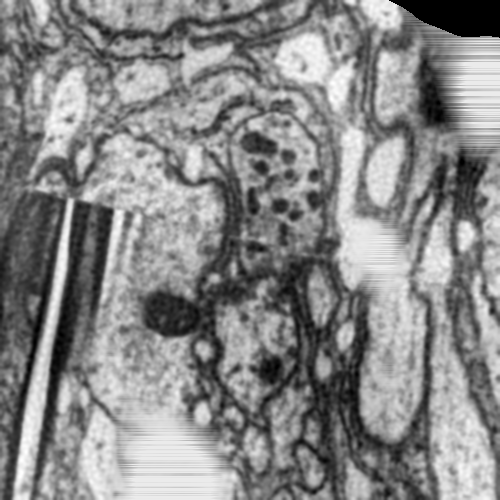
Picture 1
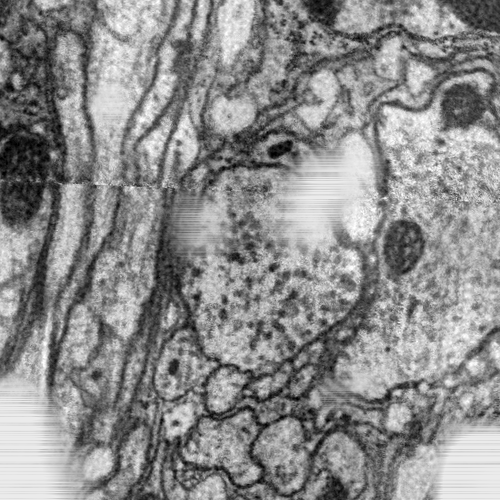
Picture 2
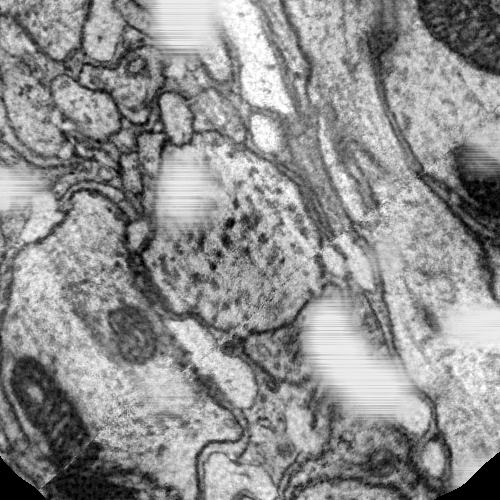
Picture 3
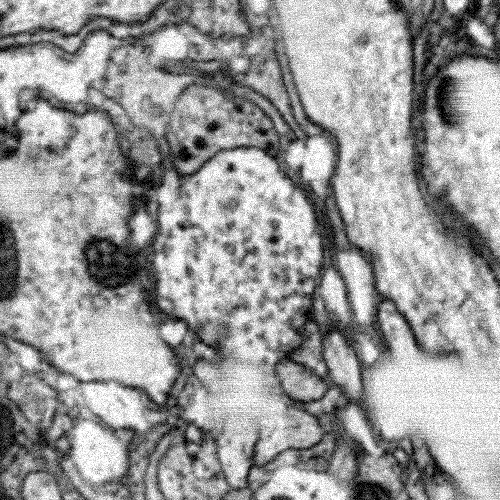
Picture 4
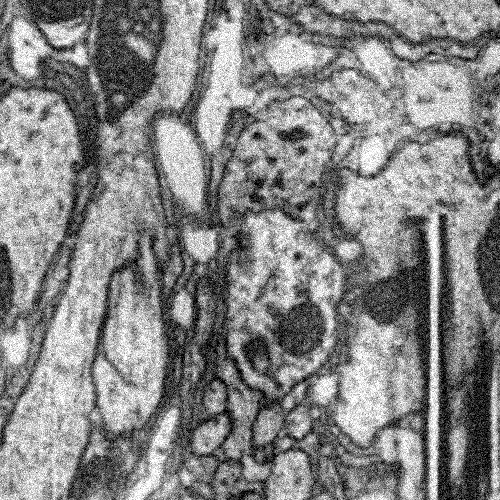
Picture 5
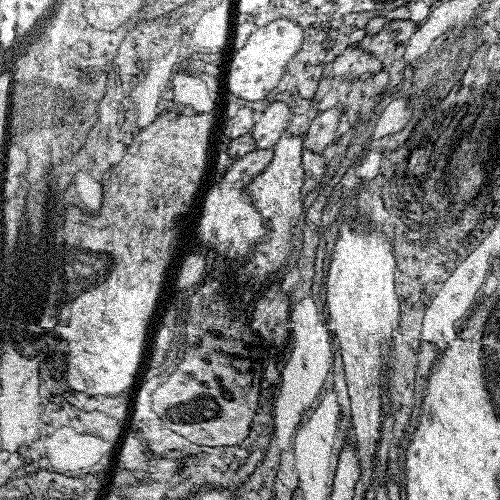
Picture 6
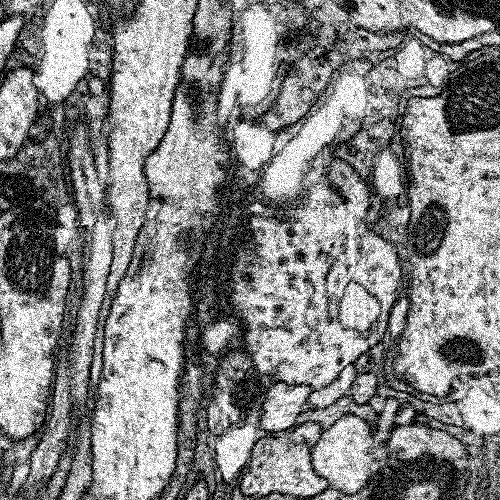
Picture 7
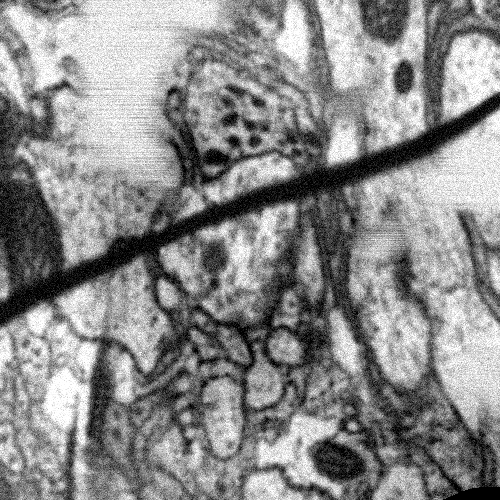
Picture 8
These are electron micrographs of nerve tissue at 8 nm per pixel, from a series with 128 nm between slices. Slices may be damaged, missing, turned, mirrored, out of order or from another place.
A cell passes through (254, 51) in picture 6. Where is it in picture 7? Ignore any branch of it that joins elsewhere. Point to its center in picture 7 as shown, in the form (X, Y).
(343, 456)

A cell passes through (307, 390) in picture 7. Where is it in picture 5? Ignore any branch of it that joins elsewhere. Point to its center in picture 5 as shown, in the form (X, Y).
(210, 433)

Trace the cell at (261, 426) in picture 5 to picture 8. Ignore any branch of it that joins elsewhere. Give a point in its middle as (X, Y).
(232, 340)

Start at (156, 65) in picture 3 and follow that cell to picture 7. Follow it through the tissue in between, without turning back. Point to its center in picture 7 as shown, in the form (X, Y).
(274, 465)

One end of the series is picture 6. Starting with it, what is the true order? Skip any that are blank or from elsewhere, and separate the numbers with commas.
6, 1, 5, 8, 4, 3, 2, 7

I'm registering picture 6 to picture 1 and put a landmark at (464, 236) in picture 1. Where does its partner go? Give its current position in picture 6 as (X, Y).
(404, 396)

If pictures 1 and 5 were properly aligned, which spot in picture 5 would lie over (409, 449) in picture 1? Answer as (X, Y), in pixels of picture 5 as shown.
(102, 405)

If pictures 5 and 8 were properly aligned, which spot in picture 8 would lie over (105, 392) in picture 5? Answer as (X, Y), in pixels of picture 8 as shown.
(414, 313)

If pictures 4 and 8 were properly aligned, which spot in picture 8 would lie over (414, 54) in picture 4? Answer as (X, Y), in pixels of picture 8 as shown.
(428, 55)

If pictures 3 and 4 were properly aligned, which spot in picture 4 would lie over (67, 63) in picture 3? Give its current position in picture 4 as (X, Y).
(248, 492)

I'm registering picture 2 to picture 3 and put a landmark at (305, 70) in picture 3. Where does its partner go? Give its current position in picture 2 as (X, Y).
(86, 338)

